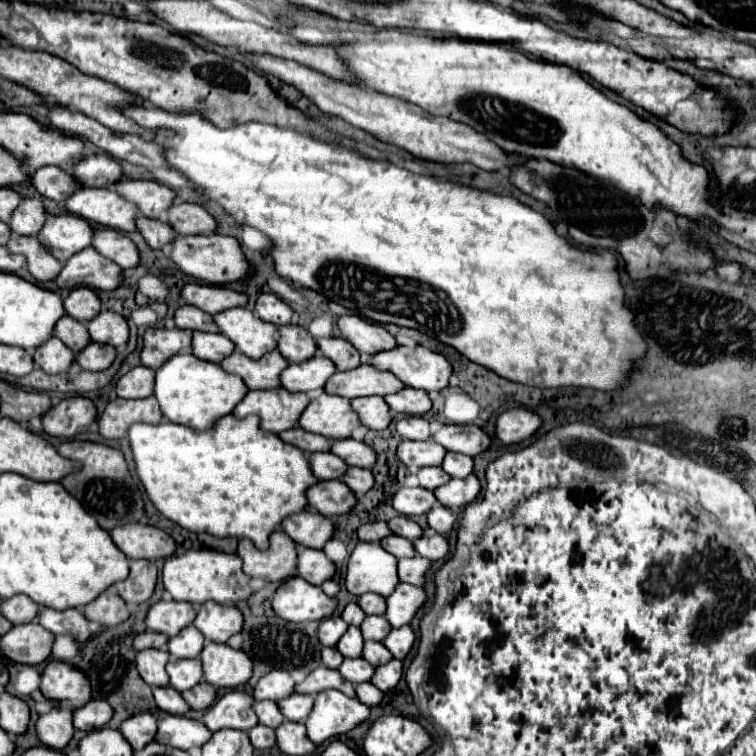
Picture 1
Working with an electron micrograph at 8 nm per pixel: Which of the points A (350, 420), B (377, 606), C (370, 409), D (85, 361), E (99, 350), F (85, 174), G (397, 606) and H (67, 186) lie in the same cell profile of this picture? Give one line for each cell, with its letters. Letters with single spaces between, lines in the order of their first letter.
A
B
C
D E
F
G
H

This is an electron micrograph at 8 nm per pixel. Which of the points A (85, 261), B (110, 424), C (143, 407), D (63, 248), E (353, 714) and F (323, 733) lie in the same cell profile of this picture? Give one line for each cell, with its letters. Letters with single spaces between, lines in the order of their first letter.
A
B C
D
E F

